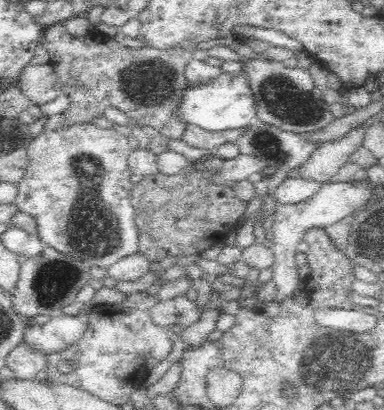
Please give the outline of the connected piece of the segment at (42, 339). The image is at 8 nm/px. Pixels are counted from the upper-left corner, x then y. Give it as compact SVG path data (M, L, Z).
M60 314L51 317L42 325L30 322L24 338L47 355L48 352L59 350L78 341L87 331L88 325L89 318L86 314L74 316Z

